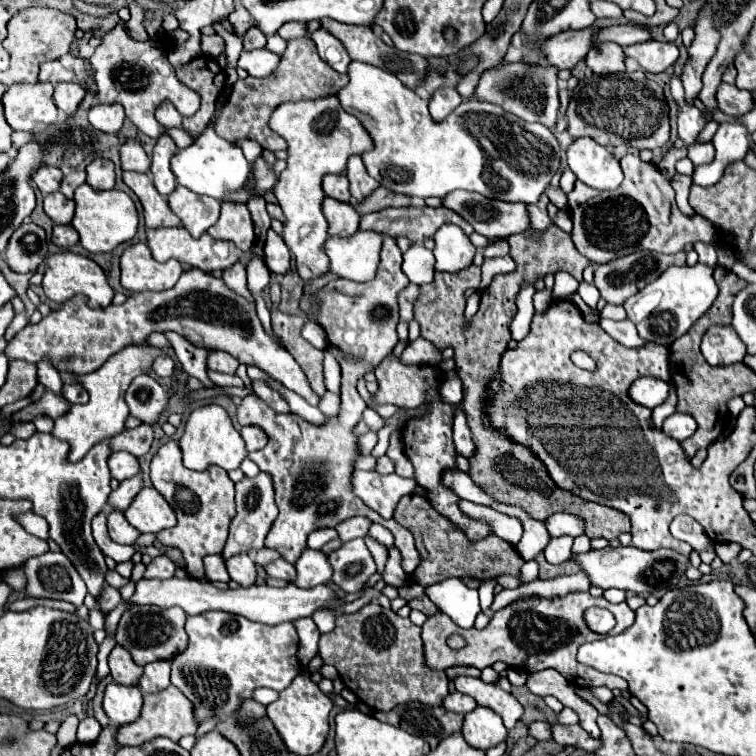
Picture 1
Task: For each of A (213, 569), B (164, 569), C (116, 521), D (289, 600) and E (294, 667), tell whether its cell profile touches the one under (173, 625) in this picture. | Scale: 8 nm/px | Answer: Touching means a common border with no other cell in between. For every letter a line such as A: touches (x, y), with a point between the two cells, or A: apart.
A: apart
B: apart
C: apart
D: touches (161, 607)
E: touches (187, 639)

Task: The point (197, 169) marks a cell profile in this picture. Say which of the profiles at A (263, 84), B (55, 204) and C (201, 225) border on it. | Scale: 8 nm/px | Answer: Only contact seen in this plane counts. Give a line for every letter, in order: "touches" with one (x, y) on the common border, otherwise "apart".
A: touches (216, 130)
B: apart
C: touches (199, 193)

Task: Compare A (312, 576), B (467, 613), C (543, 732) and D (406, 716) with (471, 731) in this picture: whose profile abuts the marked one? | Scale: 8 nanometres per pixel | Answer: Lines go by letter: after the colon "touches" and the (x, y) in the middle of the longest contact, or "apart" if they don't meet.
A: apart
B: apart
C: apart
D: touches (462, 722)

